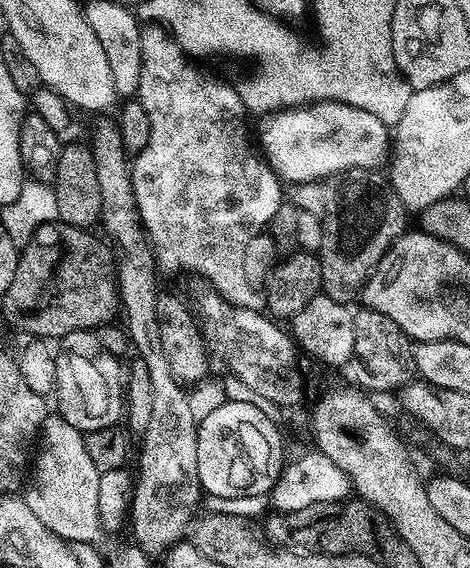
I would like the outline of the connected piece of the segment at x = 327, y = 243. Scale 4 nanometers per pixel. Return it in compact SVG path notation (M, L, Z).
M340 170L323 183L324 210L322 209L322 244L318 257L322 264L322 290L330 296L330 300L351 303L351 298L363 291L368 277L388 254L388 249L396 243L397 238L405 233L405 206L395 194L394 188L383 173L375 170Z

